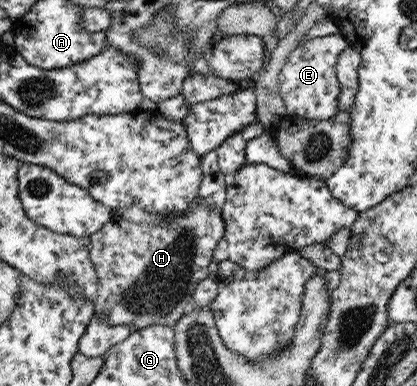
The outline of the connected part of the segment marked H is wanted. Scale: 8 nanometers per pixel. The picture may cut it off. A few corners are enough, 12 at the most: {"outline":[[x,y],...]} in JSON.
{"outline":[[210,199],[91,240],[109,325],[173,327],[222,238]]}

